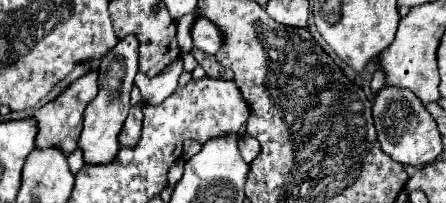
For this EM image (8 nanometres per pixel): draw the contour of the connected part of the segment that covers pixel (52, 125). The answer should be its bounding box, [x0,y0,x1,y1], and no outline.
[34,69,98,153]

